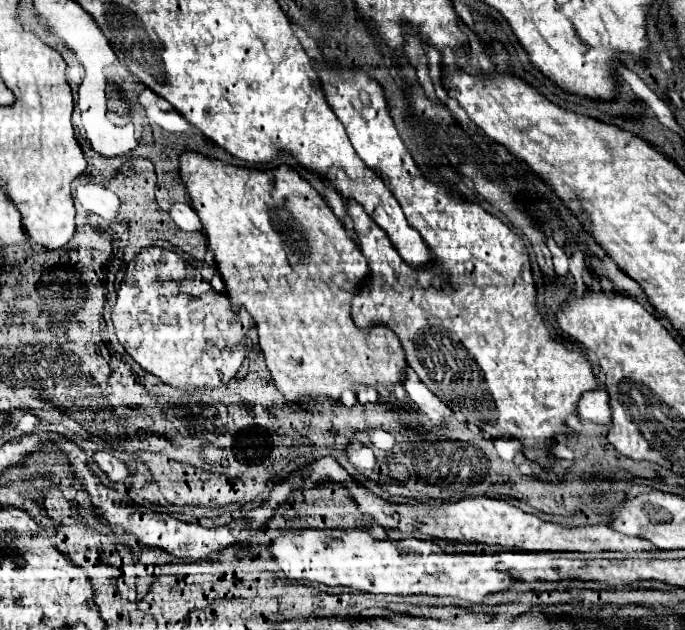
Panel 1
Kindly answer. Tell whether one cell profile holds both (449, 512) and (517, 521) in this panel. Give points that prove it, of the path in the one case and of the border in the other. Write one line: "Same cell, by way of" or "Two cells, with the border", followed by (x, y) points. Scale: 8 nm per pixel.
Same cell, by way of (460, 513)

